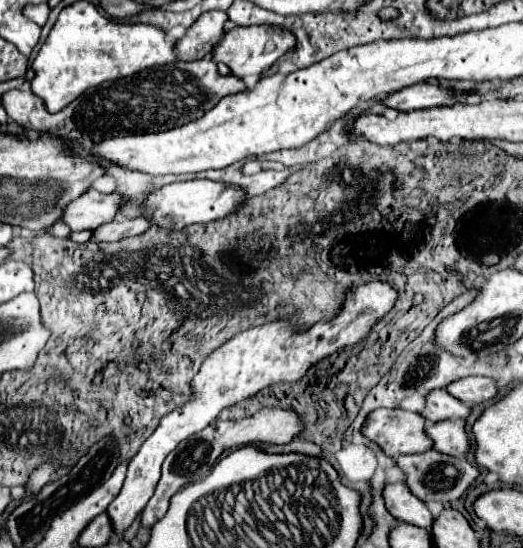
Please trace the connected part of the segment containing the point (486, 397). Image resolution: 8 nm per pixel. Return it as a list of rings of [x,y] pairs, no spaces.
[[[466,377],[450,383],[446,391],[456,399],[474,405],[474,403],[484,403],[494,399],[498,395],[498,385],[490,377]]]

